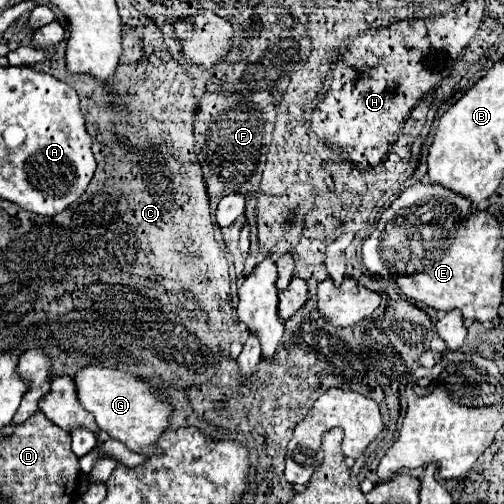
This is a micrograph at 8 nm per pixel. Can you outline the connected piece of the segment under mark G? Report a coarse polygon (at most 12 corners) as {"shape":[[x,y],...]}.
{"shape":[[98,365],[74,377],[80,405],[134,453],[172,407],[140,377]]}

